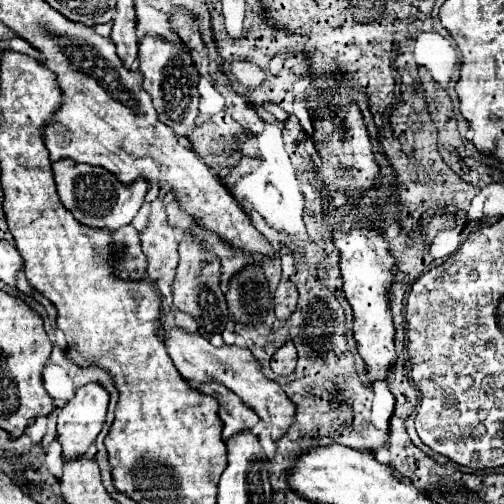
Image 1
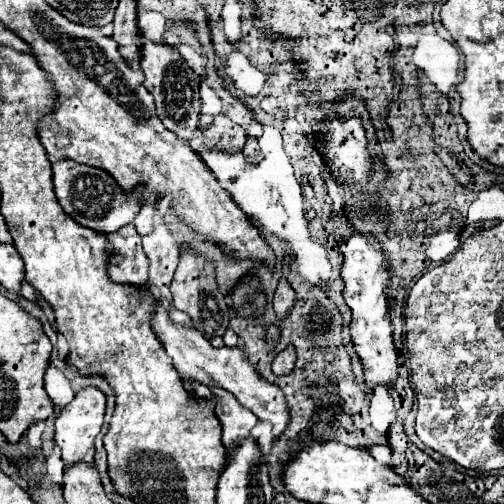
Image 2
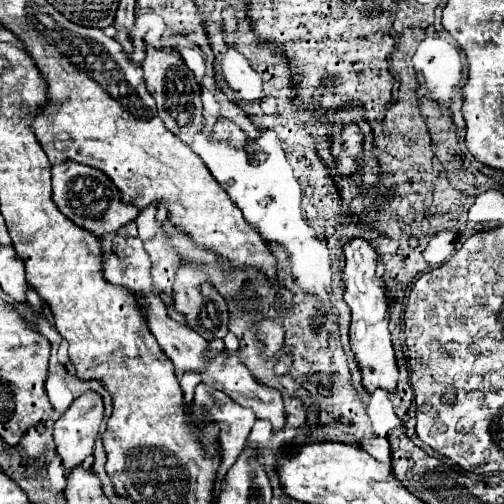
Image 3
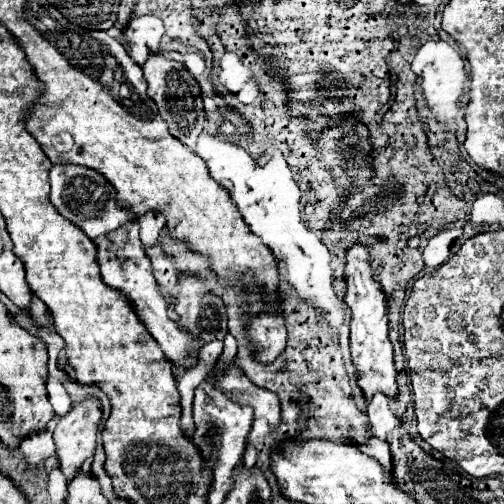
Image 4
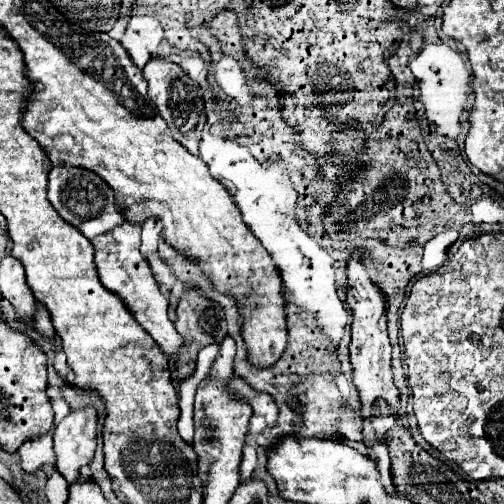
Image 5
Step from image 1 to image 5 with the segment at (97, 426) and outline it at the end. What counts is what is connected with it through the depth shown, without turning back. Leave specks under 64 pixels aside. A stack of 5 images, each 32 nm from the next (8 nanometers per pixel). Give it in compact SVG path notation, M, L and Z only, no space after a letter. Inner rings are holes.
M84 408L70 412L54 430L56 470L74 484L80 468L90 464L96 448L96 410Z

